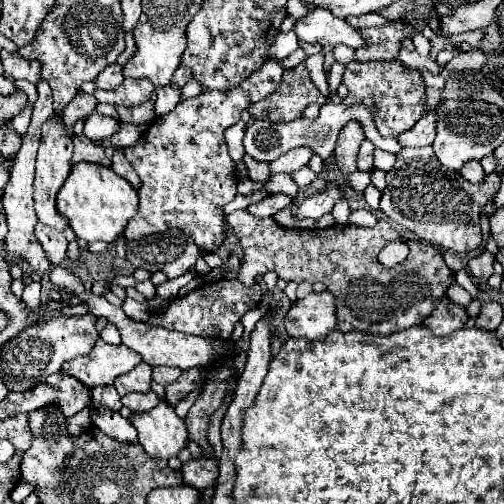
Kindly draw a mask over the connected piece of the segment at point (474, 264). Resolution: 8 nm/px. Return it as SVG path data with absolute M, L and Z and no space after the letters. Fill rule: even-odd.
M485 251L485 253L481 253L479 257L473 257L473 259L469 261L467 269L469 269L471 275L477 277L477 279L489 279L489 277L493 275L493 261L495 261L495 257Z

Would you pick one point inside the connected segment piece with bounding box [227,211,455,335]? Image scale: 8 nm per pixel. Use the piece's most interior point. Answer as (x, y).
(370, 298)

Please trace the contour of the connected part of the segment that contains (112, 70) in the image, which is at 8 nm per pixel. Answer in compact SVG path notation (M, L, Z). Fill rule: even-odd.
M117 63L107 65L107 67L99 73L99 77L95 79L95 85L97 85L99 89L115 89L115 87L119 87L121 83L123 83L123 67L117 65Z

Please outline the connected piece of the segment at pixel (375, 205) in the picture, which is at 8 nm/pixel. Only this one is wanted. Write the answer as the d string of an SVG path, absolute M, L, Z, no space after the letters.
M369 184L364 190L364 198L371 210L379 210L381 192L373 184Z

